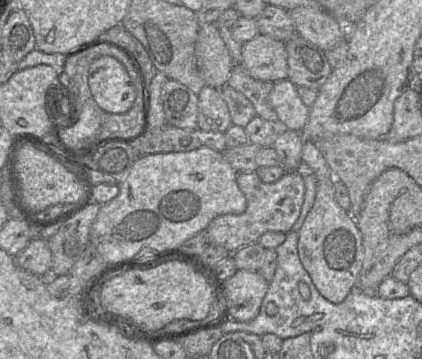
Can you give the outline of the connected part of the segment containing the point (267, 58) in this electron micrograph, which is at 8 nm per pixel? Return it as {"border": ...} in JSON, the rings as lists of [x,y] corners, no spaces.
{"border":[[[258,34],[242,44],[241,65],[250,76],[261,81],[277,82],[288,78],[285,43]]]}

